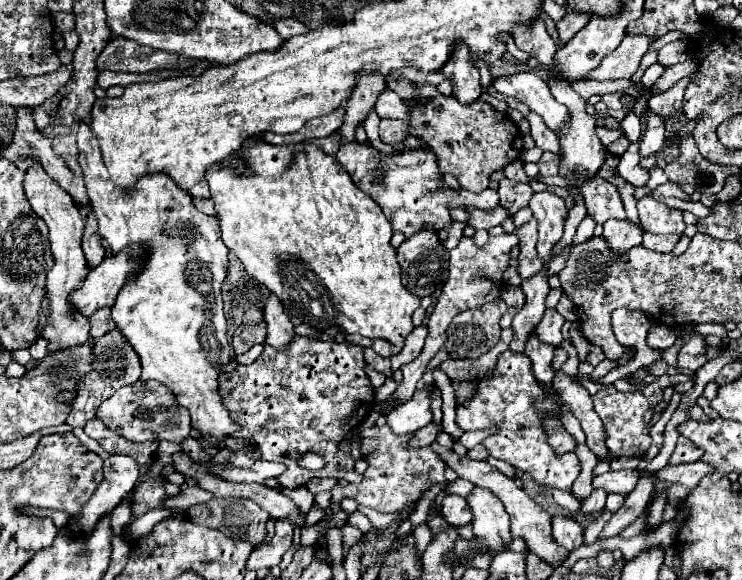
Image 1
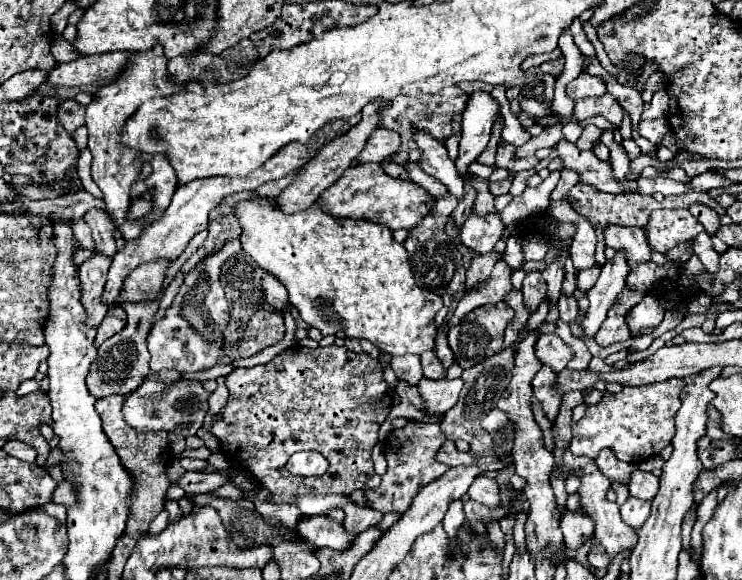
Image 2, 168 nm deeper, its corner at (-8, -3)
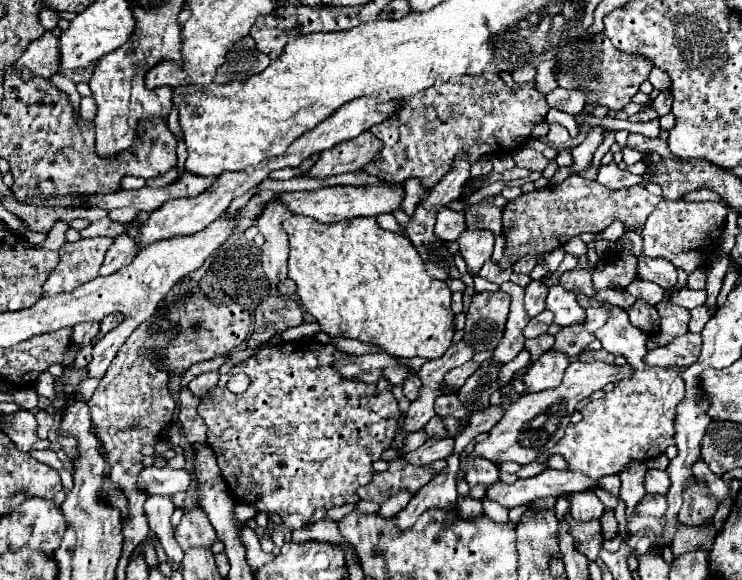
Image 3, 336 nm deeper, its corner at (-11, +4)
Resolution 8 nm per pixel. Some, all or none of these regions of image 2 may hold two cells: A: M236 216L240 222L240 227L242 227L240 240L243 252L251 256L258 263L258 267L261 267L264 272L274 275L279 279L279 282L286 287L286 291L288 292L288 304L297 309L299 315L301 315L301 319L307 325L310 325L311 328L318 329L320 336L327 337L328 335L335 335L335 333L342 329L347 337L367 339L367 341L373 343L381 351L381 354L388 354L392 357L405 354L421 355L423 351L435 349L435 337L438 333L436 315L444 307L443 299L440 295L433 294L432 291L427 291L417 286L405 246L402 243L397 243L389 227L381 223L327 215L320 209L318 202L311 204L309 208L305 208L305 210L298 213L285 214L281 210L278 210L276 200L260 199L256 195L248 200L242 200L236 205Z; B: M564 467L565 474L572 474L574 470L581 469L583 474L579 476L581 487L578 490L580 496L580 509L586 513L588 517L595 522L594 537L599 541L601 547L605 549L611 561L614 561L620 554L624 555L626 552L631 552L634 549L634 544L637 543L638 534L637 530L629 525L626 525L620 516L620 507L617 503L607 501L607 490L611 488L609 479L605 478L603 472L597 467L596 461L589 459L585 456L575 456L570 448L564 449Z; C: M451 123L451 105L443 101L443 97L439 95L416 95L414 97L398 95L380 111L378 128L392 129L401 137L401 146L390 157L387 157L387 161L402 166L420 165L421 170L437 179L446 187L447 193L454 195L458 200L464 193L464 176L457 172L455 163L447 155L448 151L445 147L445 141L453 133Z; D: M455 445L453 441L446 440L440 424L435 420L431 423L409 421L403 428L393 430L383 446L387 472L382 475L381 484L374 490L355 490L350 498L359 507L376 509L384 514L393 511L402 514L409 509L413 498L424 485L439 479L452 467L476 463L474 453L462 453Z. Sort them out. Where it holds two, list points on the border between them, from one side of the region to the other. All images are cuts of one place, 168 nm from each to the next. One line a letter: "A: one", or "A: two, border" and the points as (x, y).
A: one
B: one
C: two, border (444, 146), (424, 130), (416, 129), (413, 132), (413, 140), (421, 150), (418, 164)
D: two, border (445, 439), (436, 451), (435, 457), (450, 467)

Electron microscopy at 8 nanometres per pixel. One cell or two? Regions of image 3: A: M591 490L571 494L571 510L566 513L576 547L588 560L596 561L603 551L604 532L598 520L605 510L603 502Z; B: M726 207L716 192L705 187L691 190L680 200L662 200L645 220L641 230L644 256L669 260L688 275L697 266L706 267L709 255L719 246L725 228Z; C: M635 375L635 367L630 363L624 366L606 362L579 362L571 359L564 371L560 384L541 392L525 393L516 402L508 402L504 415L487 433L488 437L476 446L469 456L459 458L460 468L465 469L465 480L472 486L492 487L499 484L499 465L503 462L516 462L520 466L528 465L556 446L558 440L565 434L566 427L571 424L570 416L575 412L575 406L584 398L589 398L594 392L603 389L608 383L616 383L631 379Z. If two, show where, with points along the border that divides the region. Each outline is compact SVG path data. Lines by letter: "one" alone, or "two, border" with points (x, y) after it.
A: two, border (569, 512), (578, 522), (597, 519)
B: two, border (681, 199), (701, 201), (721, 202)
C: two, border (468, 456), (488, 459), (497, 466)

